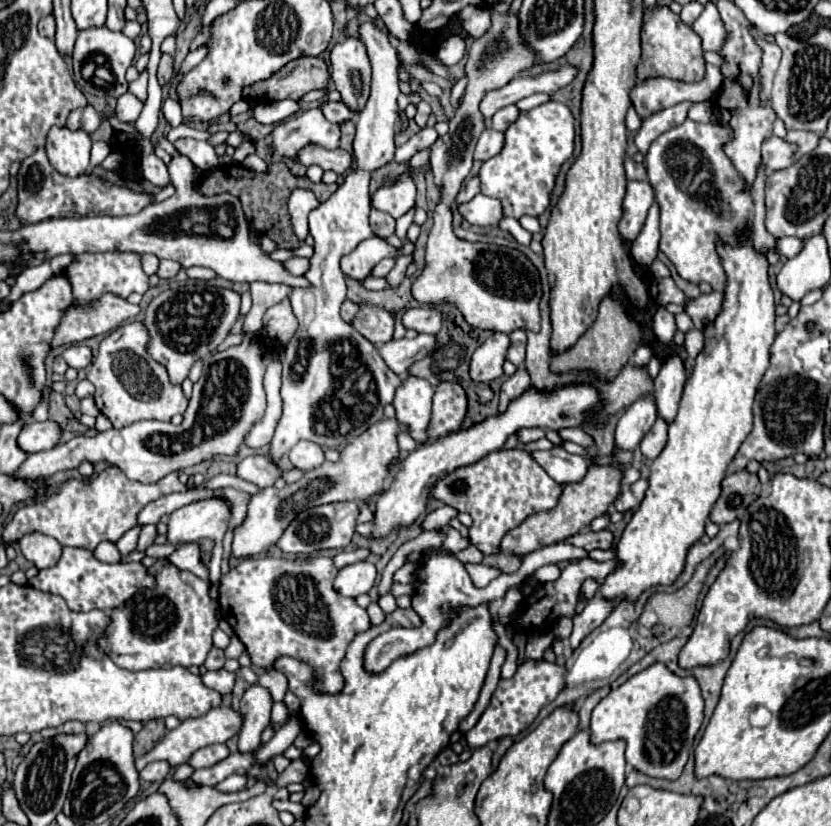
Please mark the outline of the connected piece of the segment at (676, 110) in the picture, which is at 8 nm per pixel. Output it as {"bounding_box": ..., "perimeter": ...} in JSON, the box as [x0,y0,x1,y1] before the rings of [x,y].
{"bounding_box":[635,102,693,156],"perimeter":[[[681,102],[681,104],[675,104],[671,108],[665,108],[661,112],[653,114],[653,116],[645,118],[639,134],[635,136],[635,146],[639,148],[639,152],[645,156],[649,146],[653,144],[653,140],[657,140],[663,132],[667,132],[667,130],[679,126],[681,122],[685,122],[691,106],[693,106],[693,102]]]}

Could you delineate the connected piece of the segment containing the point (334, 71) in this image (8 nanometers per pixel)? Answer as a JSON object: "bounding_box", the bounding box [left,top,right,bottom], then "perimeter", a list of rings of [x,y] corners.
{"bounding_box":[331,36,371,112],"perimeter":[[[347,36],[343,42],[335,44],[331,50],[331,80],[351,110],[359,112],[365,108],[369,98],[371,64],[365,44],[359,38]]]}

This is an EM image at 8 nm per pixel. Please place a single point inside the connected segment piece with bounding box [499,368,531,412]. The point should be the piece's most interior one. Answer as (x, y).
(513, 387)

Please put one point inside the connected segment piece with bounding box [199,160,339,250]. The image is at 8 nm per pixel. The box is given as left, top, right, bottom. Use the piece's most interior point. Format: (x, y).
(264, 195)

